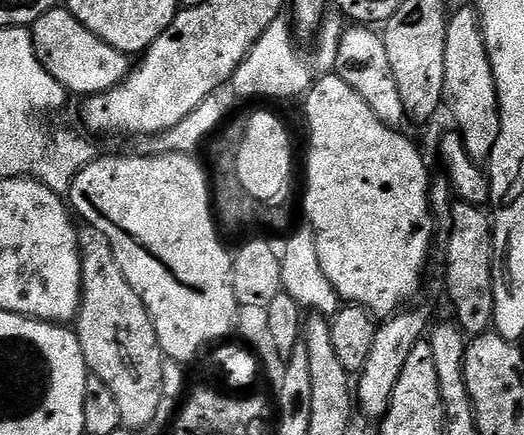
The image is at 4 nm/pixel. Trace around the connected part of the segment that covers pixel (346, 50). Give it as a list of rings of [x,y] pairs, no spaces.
[[[370,26],[350,27],[343,31],[338,43],[336,58],[332,65],[333,71],[341,80],[348,82],[348,86],[352,86],[352,90],[356,90],[356,94],[360,94],[360,98],[364,98],[364,102],[368,102],[372,114],[376,114],[376,118],[380,118],[380,122],[391,126],[401,125],[406,120],[406,111],[403,103],[400,102],[396,82],[390,73],[388,50],[384,50],[381,35]]]

